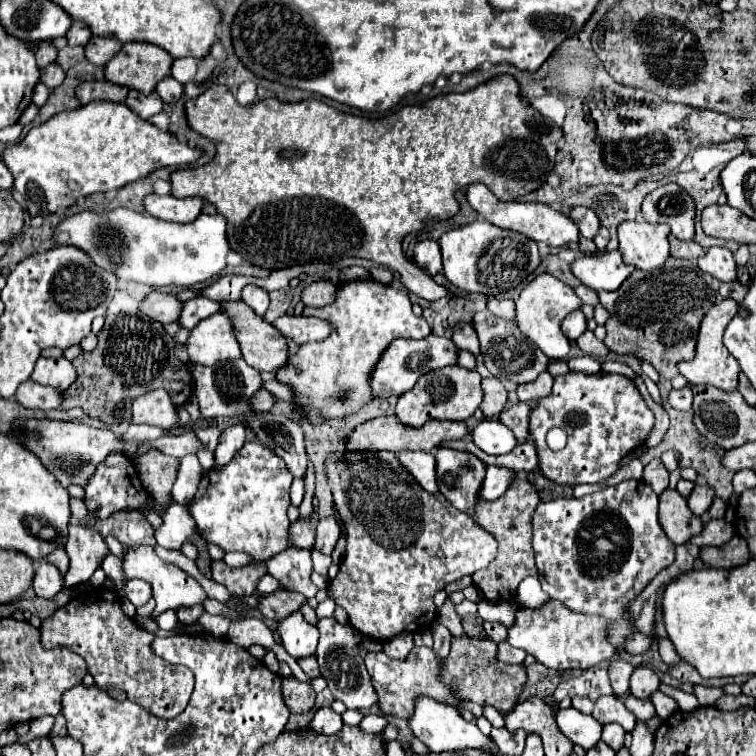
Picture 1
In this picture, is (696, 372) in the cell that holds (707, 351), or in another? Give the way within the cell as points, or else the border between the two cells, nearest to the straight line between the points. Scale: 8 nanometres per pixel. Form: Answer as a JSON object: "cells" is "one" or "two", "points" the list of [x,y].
{"cells":"one","points":[[700,361]]}

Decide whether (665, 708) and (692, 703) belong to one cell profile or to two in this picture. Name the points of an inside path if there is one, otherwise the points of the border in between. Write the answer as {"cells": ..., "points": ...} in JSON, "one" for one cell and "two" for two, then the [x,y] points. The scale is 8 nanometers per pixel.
{"cells":"two","points":[[662,689],[665,692],[665,695],[672,697],[677,702],[678,709]]}

